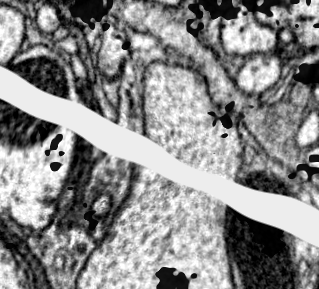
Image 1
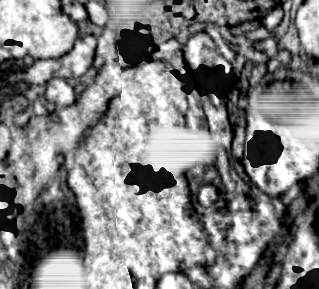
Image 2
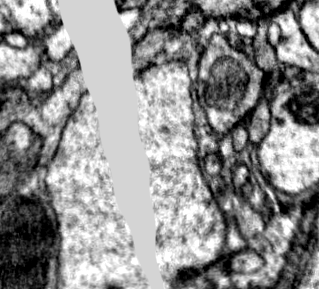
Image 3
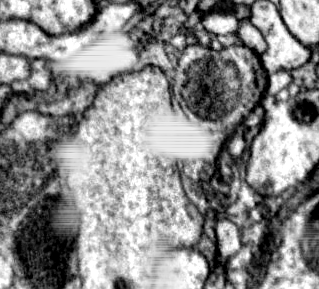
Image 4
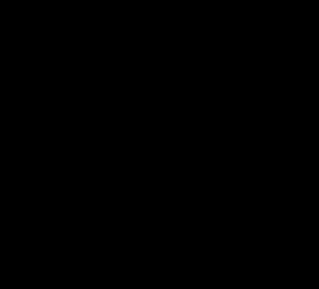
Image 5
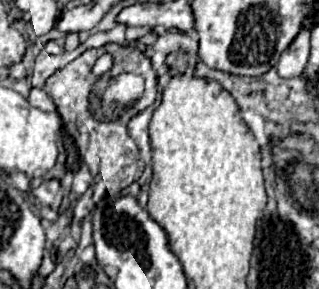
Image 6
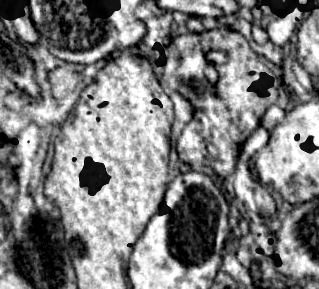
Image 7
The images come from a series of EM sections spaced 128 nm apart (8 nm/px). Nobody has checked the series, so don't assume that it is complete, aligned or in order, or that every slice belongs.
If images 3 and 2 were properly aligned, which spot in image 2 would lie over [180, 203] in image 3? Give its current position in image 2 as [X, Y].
[159, 197]

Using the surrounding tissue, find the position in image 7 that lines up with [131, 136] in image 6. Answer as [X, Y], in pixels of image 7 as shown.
[192, 123]

